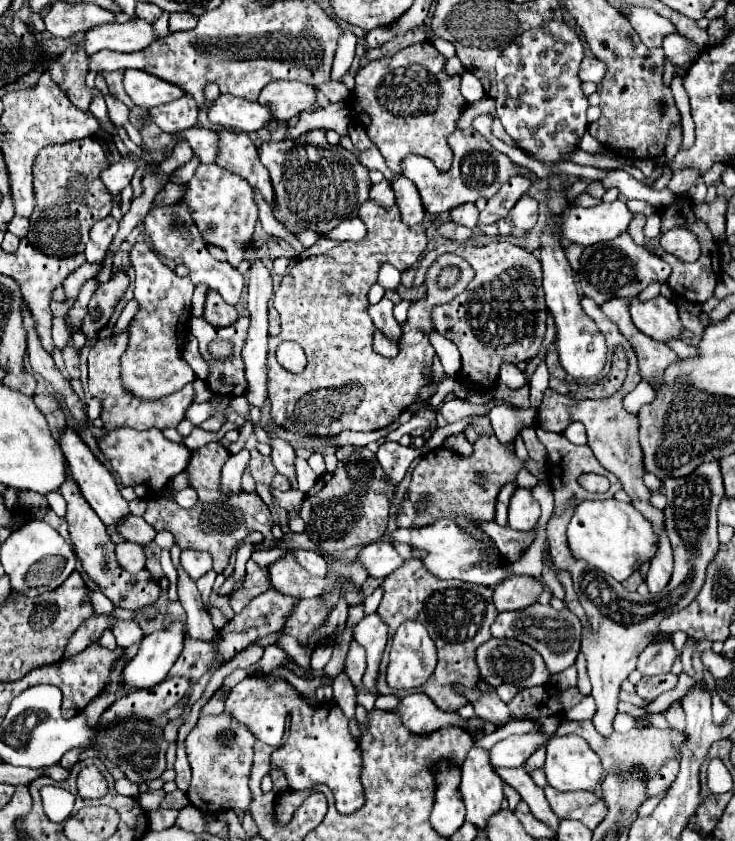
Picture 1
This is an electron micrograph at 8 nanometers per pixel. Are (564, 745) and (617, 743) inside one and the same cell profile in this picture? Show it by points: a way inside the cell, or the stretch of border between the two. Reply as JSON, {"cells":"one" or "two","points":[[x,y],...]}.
{"cells":"two","points":[[555,735],[567,736],[575,734],[584,738],[600,757],[604,775]]}

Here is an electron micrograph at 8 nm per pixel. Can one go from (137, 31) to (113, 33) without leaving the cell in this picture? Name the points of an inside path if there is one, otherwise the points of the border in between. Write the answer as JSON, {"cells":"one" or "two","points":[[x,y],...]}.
{"cells":"one","points":[[125,32]]}

